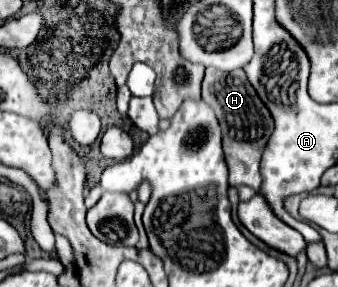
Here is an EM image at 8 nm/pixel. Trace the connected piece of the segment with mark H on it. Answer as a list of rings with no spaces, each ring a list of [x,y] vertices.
[[[206,68],[206,76],[202,82],[202,98],[214,108],[222,126],[222,144],[230,172],[230,186],[246,184],[258,192],[262,186],[260,158],[264,152],[264,144],[268,144],[268,138],[274,130],[272,114],[268,112],[268,108],[264,108],[264,102],[256,94],[254,86],[248,82],[244,70],[222,72],[216,68]]]

